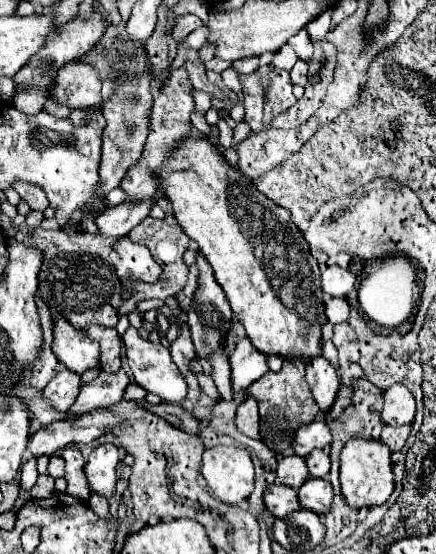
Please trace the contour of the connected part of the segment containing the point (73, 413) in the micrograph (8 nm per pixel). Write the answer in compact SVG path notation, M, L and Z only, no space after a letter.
M120 370L116 374L100 372L92 382L82 384L76 402L68 408L68 414L64 420L72 422L86 412L102 410L102 408L110 408L110 406L118 404L122 400L122 394L124 394L124 388L128 386L128 382L130 380L124 370Z

